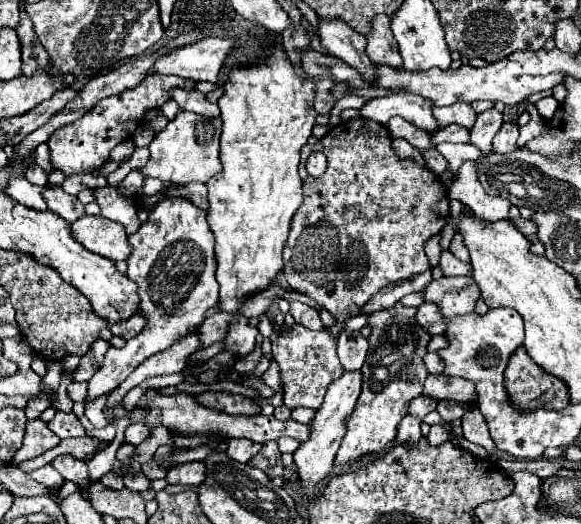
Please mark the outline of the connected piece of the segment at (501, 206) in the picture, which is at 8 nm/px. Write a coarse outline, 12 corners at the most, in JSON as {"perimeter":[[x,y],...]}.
{"perimeter":[[473,160],[457,170],[449,198],[483,220],[507,218],[511,202],[485,194]]}

